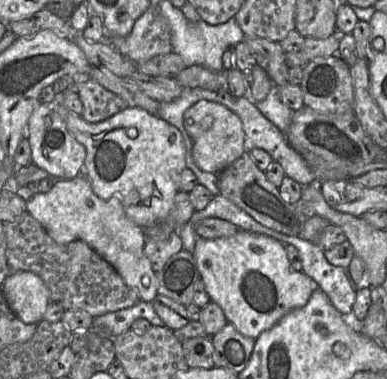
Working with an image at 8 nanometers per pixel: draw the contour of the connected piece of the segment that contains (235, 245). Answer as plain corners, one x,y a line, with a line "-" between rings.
239,230
229,237
215,239
199,237
193,256
211,301
221,307
227,321
232,323
238,332
255,340
289,312
304,307
312,293
319,288
319,285
303,271
299,272
292,268
283,243
260,233

